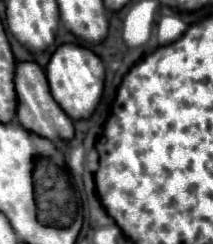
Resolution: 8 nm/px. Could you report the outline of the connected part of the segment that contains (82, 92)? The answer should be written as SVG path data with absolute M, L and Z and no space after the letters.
M74 43L60 45L46 65L46 77L50 83L52 97L72 119L84 119L92 115L104 89L104 63L94 51Z

